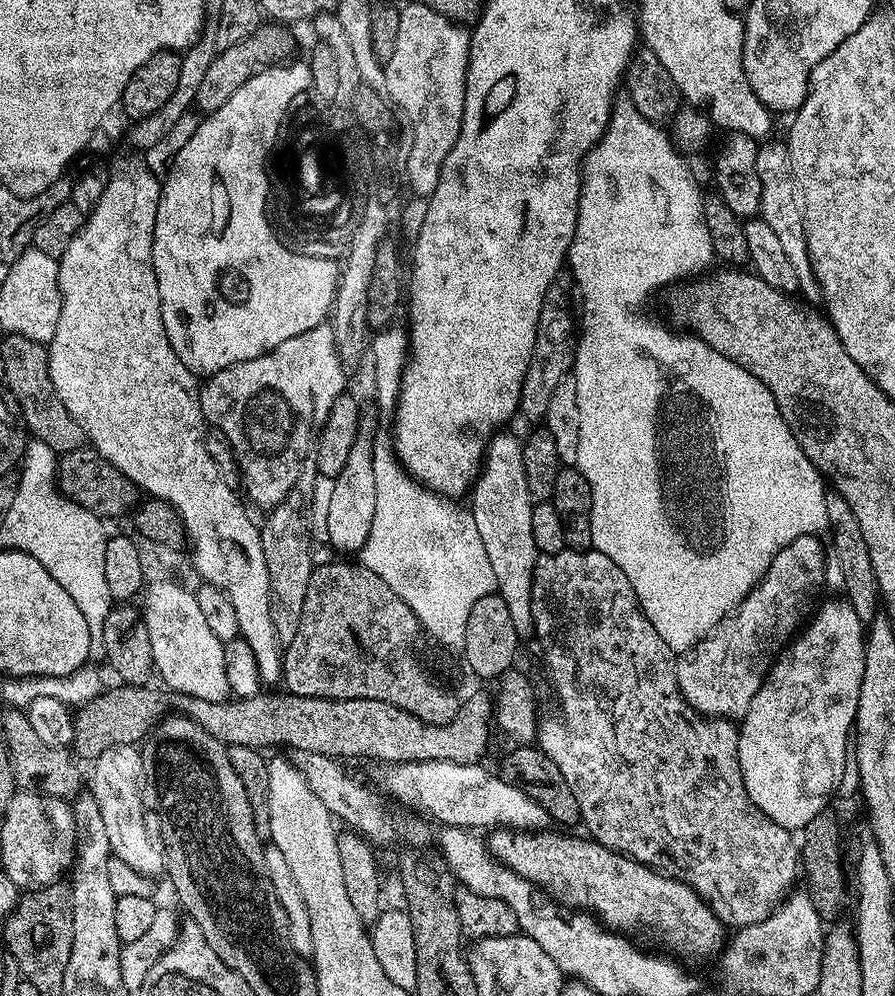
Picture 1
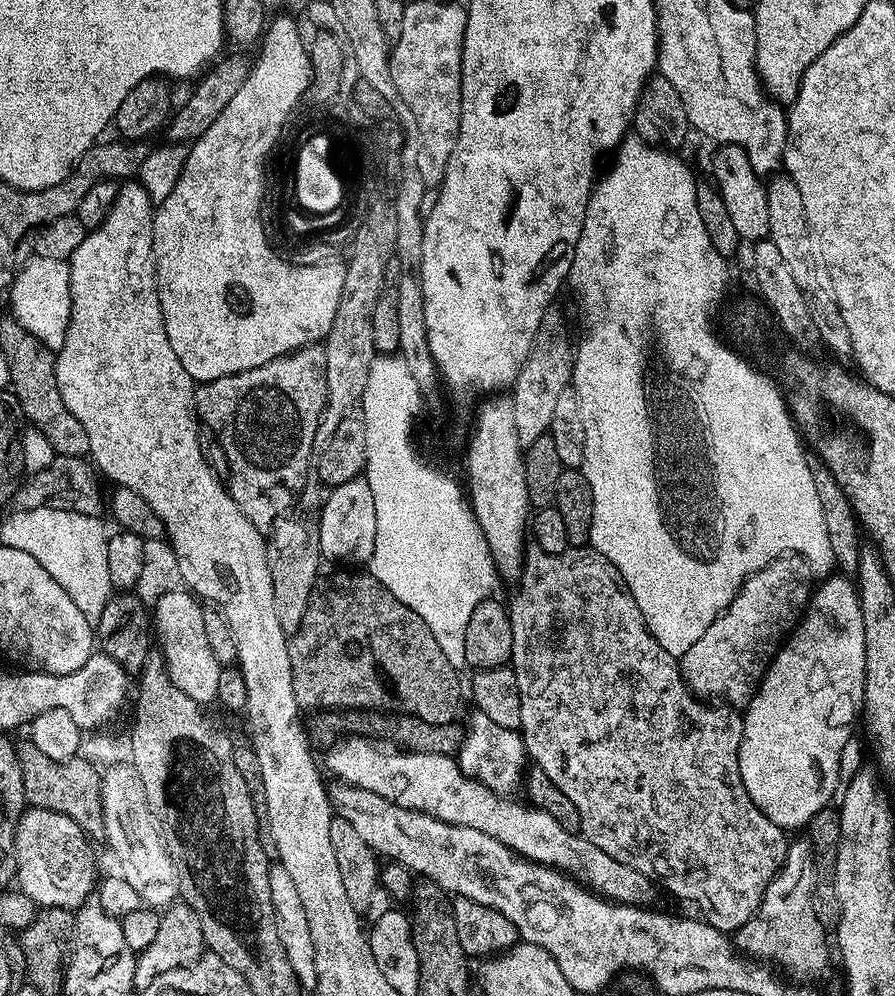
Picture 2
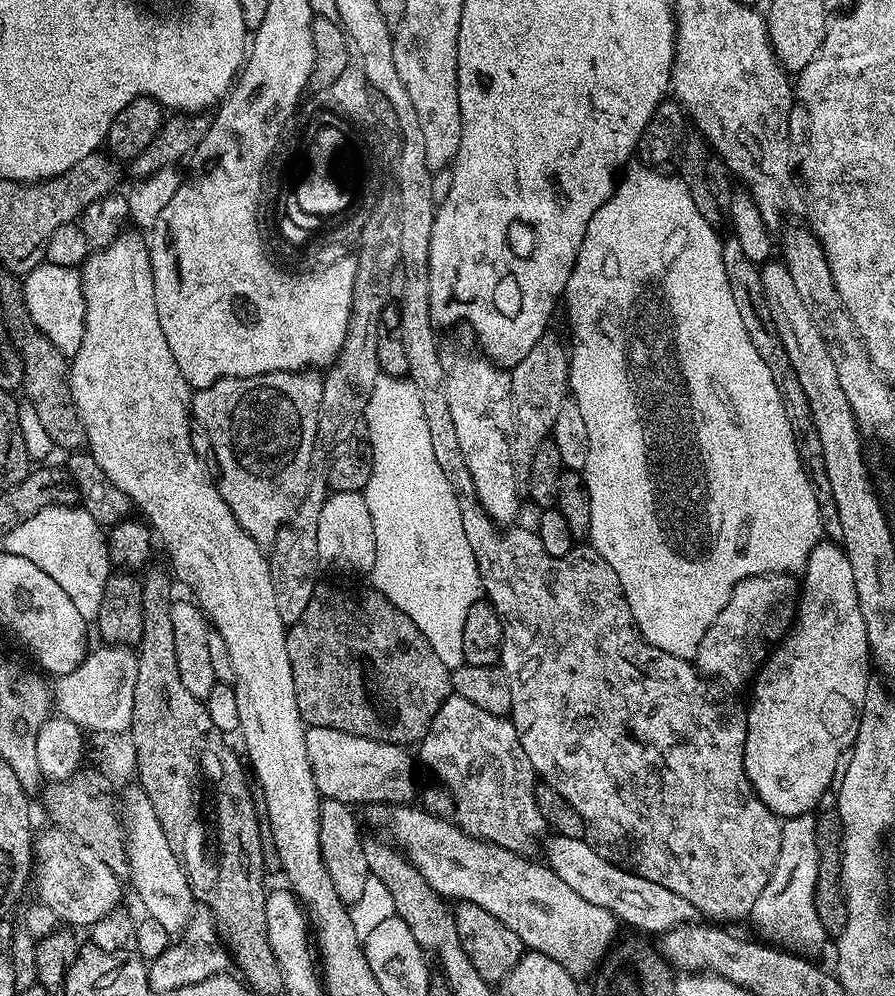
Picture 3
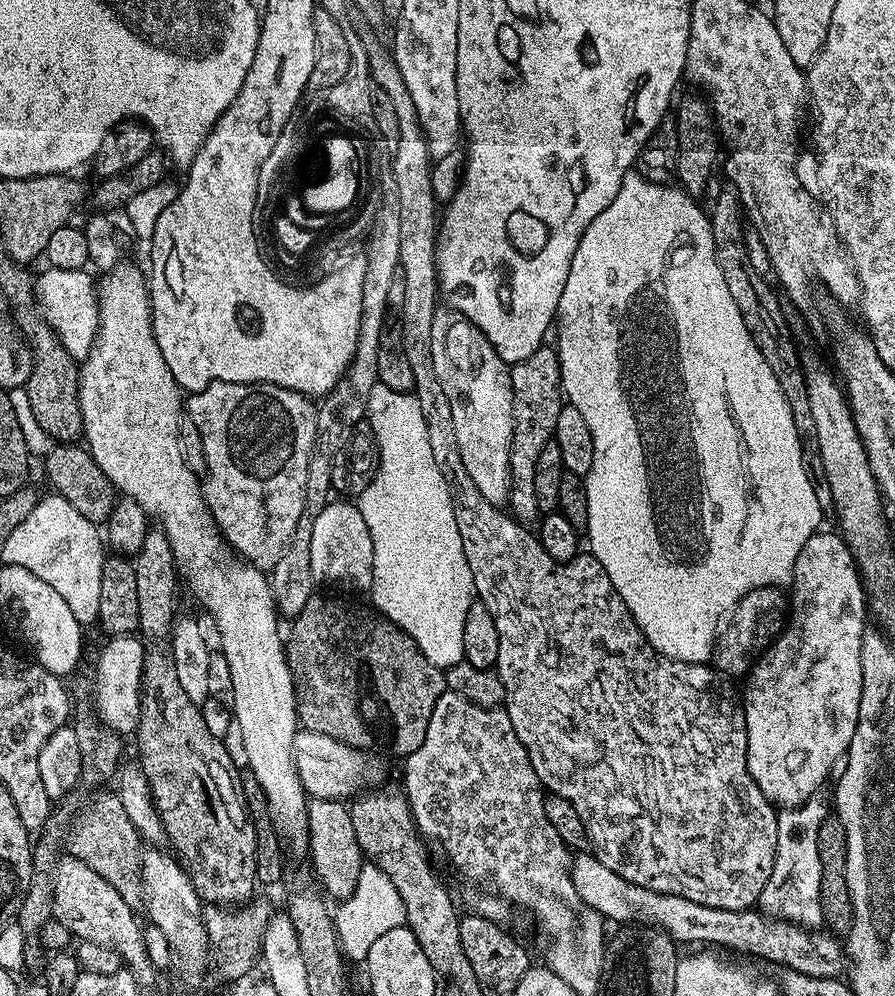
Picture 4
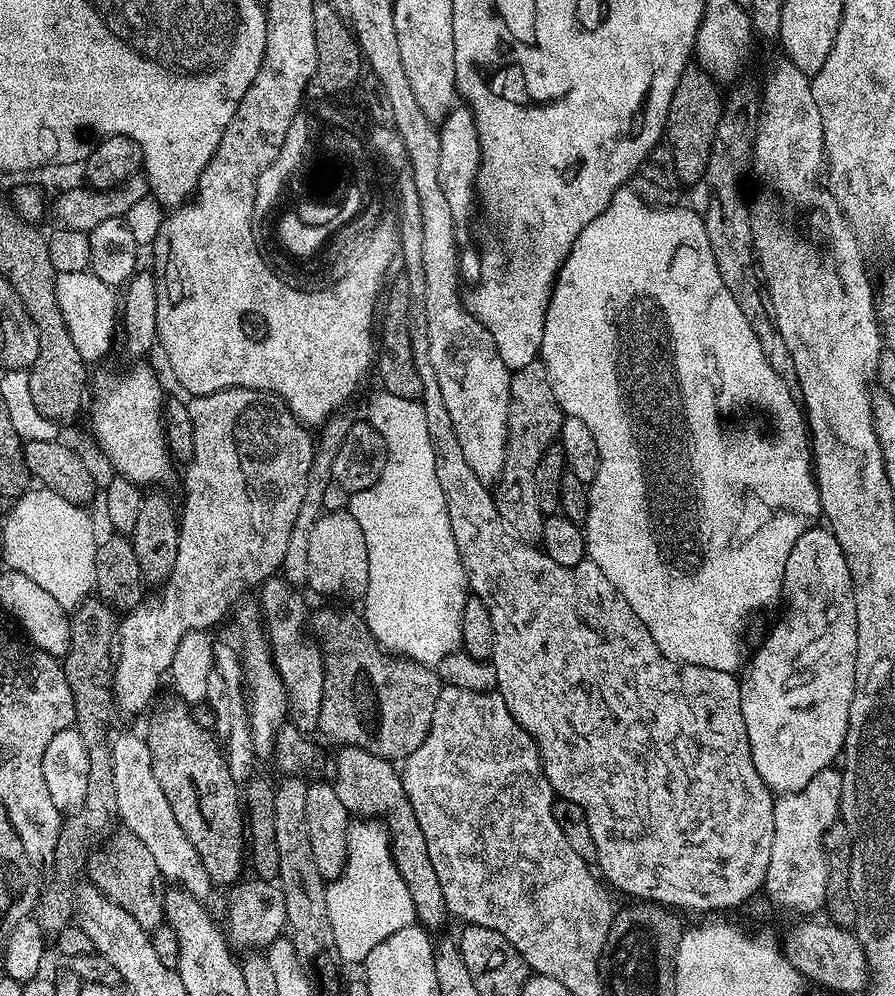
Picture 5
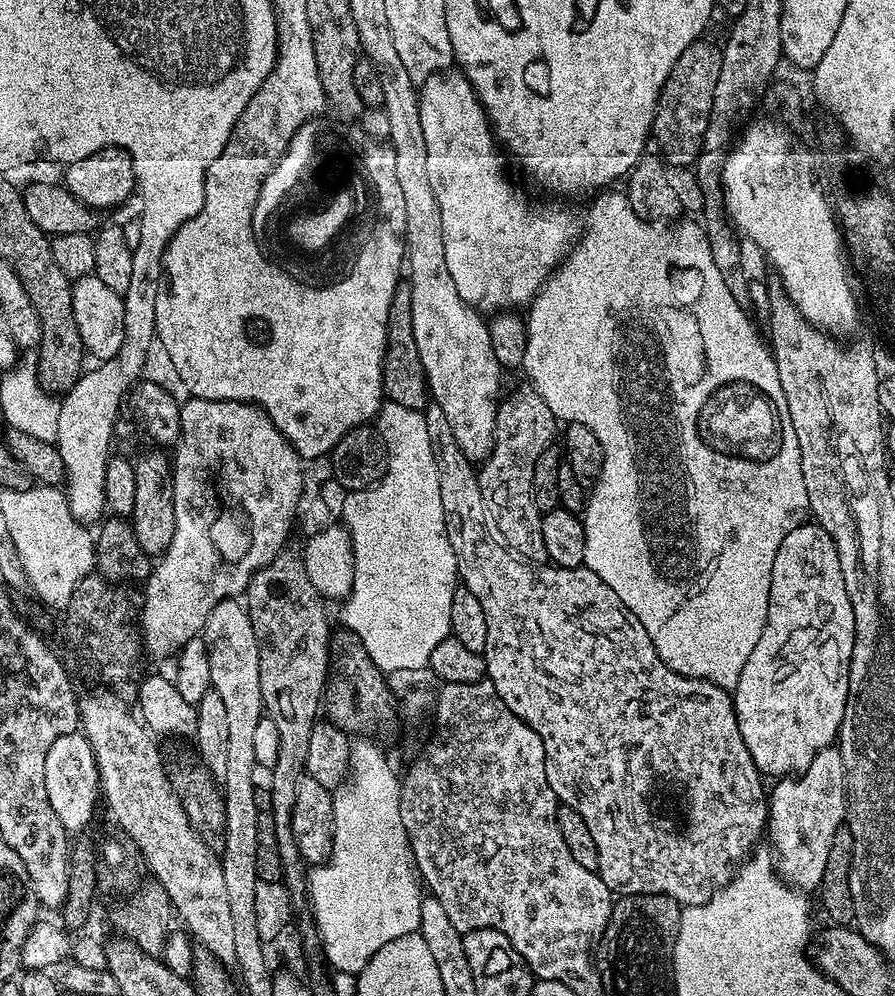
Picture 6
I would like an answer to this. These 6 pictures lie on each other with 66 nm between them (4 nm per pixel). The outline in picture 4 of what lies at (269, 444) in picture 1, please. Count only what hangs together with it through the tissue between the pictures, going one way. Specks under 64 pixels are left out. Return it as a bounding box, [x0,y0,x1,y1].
[186,382,317,570]

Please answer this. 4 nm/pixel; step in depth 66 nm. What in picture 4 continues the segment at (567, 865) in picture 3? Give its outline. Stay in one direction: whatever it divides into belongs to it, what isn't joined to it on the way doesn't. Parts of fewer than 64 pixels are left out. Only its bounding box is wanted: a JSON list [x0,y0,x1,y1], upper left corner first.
[572,850,846,980]

